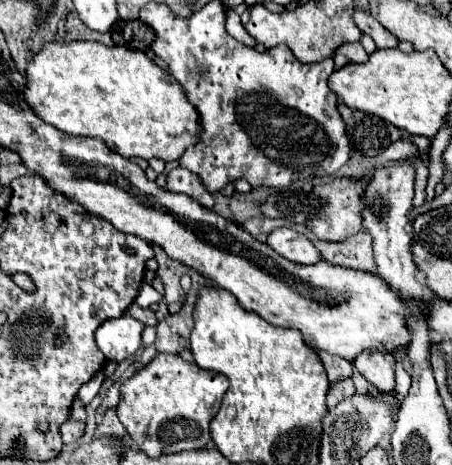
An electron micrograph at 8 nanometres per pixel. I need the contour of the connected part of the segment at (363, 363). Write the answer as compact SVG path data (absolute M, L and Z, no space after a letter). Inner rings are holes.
M361 353L353 361L355 369L371 383L375 393L387 393L395 387L395 359L385 353Z

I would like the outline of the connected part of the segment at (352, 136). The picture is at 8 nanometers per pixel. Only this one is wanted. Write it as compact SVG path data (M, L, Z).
M339 103L339 113L347 125L347 137L353 149L365 157L381 155L391 143L403 137L403 131L395 125L363 111L351 111L345 103Z

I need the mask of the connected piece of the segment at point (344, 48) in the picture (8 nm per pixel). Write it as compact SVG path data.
M347 43L347 45L341 45L341 49L337 49L337 53L333 55L333 61L337 67L343 67L347 63L363 63L367 61L367 57L369 55L361 43Z

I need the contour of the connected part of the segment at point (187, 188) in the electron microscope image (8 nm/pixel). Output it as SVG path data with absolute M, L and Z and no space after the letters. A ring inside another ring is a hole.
M181 167L173 169L167 177L167 189L171 193L183 193L191 197L205 209L213 207L213 197L209 195L209 191L203 189L201 181L197 181L197 177L193 177L193 173L189 173L187 169L181 169Z

